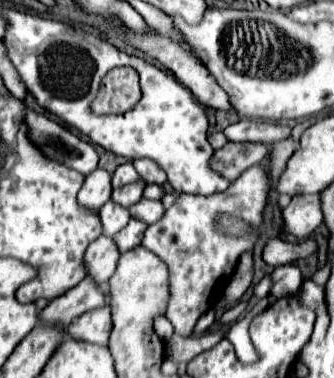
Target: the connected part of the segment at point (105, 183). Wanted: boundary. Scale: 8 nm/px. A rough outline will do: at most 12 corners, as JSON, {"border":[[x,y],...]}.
{"border":[[91,172],[77,202],[97,212],[111,196],[111,174]]}

